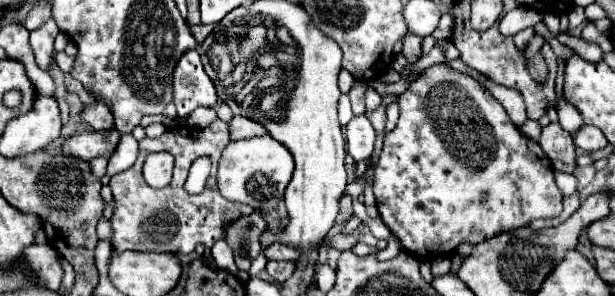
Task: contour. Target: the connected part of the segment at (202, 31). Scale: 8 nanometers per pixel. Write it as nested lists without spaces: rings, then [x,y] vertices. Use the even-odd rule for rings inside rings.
[[[199,24],[195,26],[189,26],[189,28],[191,28],[191,34],[195,36],[195,40],[197,40],[199,44],[201,44],[201,42],[203,42],[203,40],[205,40],[205,38],[207,38],[207,36],[211,34],[215,26],[216,26],[215,24],[211,25]]]

